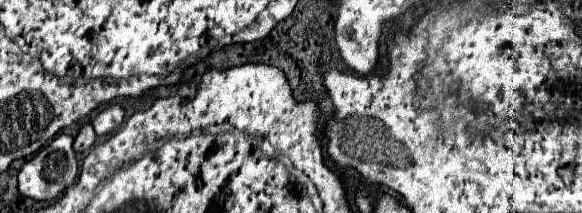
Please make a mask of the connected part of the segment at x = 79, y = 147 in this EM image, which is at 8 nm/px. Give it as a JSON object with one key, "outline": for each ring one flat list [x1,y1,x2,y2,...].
{"outline":[[91,125,81,127,79,135,75,137,75,151,77,151,77,153,85,153,85,151,89,151,89,149,93,147,95,139,97,139,97,135,95,135,95,131,93,131]]}

